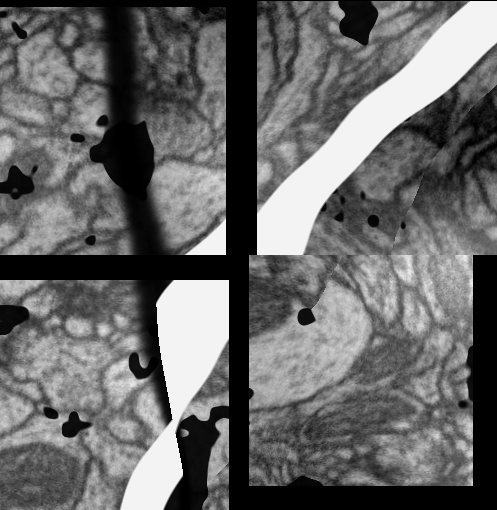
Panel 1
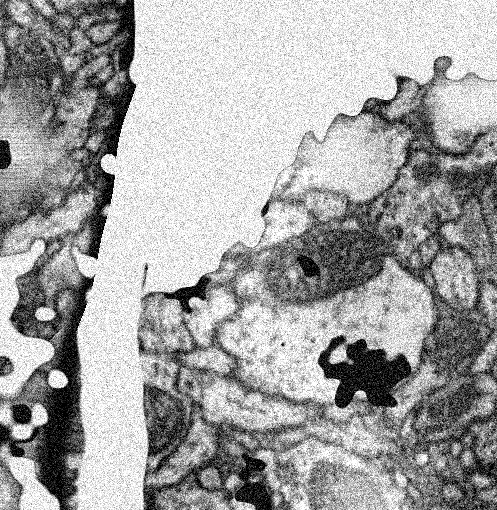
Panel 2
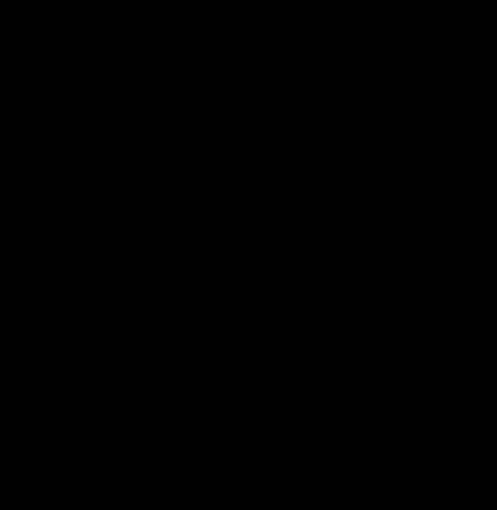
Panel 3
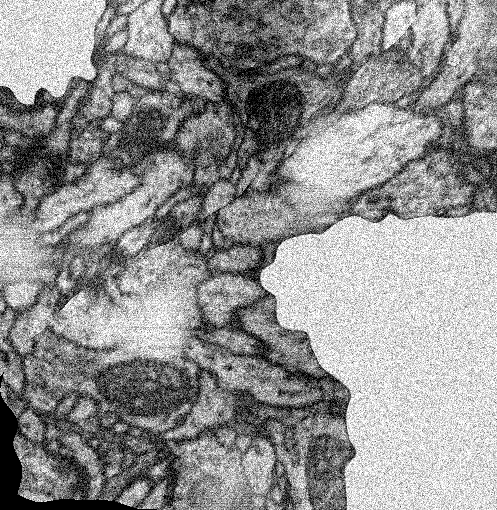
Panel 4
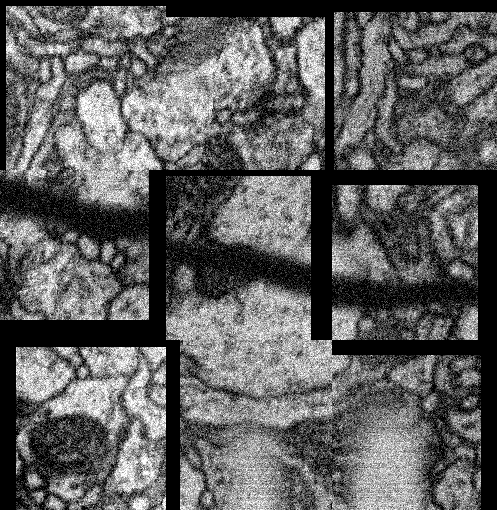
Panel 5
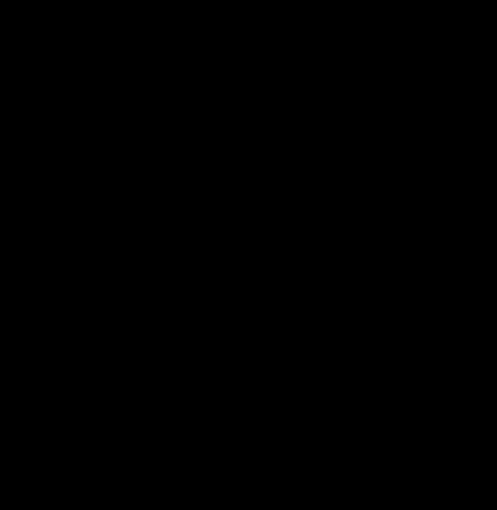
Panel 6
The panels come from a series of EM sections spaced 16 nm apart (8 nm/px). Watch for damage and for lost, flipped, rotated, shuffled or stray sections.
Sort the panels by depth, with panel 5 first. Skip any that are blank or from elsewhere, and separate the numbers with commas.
5, 1, 4, 2

